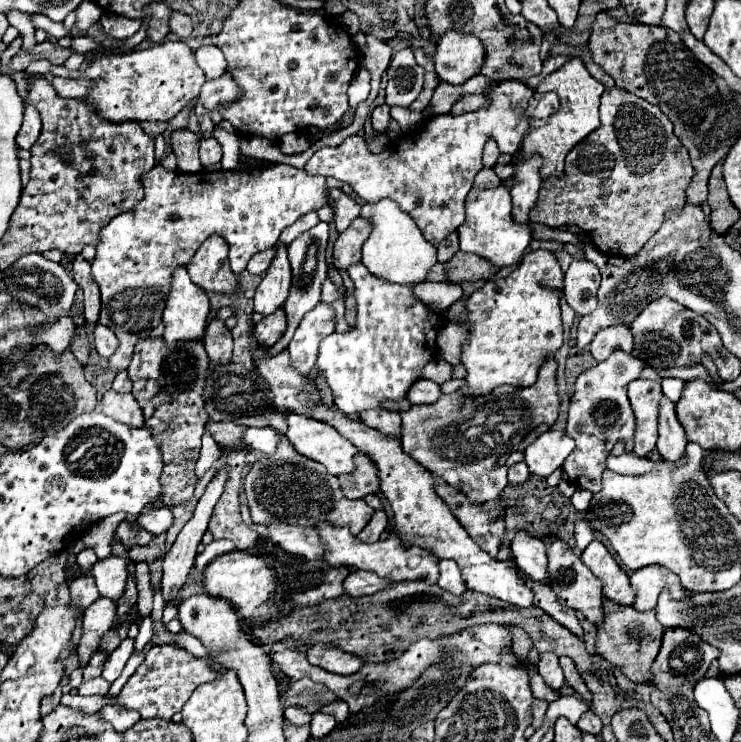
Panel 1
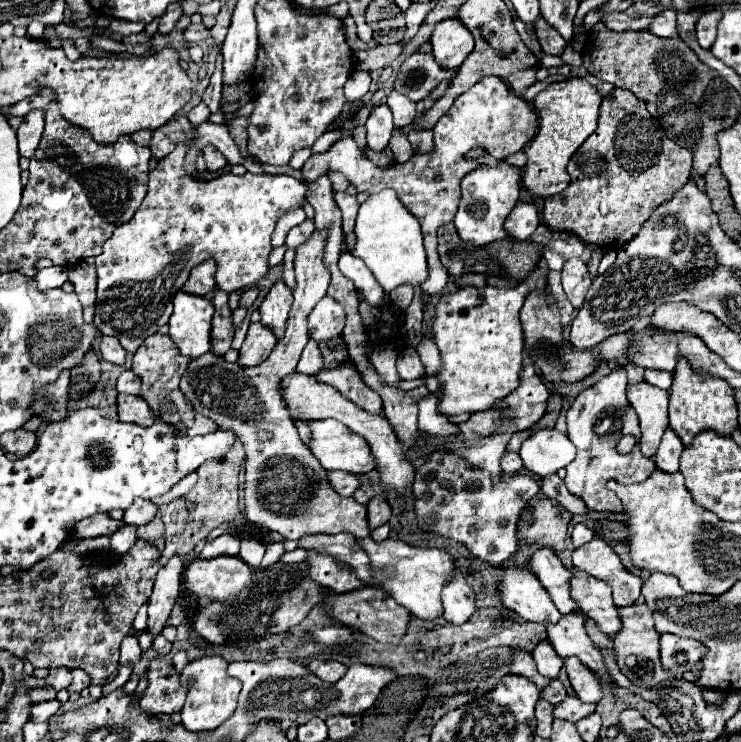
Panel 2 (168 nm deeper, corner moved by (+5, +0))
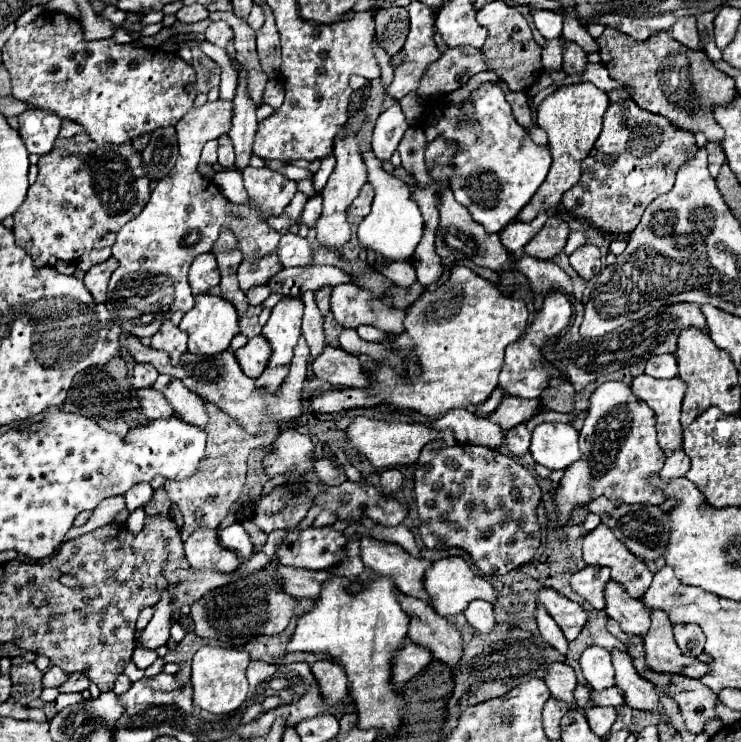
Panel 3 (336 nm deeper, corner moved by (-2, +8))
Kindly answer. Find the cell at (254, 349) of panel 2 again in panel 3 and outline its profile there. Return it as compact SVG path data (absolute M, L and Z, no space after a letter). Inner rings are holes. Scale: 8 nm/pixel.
M258 334L252 340L248 340L246 346L242 346L240 350L236 350L236 358L238 358L240 368L248 376L252 376L252 378L256 378L256 376L260 376L264 372L264 368L268 366L268 356L270 354L272 354L272 348L264 340L262 334Z

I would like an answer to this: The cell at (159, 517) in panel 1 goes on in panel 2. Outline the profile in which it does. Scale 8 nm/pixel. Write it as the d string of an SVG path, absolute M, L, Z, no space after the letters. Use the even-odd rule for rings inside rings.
M137 498L127 510L125 510L125 516L123 516L123 522L125 524L131 524L131 526L145 526L149 524L157 514L157 506L151 502L151 500L143 500L143 498Z

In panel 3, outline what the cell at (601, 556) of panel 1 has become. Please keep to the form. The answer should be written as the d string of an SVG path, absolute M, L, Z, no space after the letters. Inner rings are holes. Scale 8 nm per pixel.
M600 524L584 536L584 562L608 566L612 580L624 584L632 598L640 598L652 584L652 572L634 556L608 526Z

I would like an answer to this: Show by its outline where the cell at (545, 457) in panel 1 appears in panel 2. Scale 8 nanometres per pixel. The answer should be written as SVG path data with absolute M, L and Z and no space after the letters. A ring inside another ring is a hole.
M537 430L523 442L519 454L523 466L543 478L573 462L575 446L559 430Z

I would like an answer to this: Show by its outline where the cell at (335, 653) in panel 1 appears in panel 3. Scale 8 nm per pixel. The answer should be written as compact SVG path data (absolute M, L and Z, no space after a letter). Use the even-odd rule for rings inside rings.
M318 660L312 666L312 672L328 704L338 704L344 696L348 696L348 678L344 676L344 668L340 668L340 664Z

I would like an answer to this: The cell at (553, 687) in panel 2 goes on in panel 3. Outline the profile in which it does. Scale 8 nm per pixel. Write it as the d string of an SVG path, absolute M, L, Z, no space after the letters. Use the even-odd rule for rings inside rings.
M578 684L578 686L574 688L574 700L576 700L576 704L578 704L580 708L590 708L592 704L588 704L588 698L590 698L590 690L588 690L586 686Z

